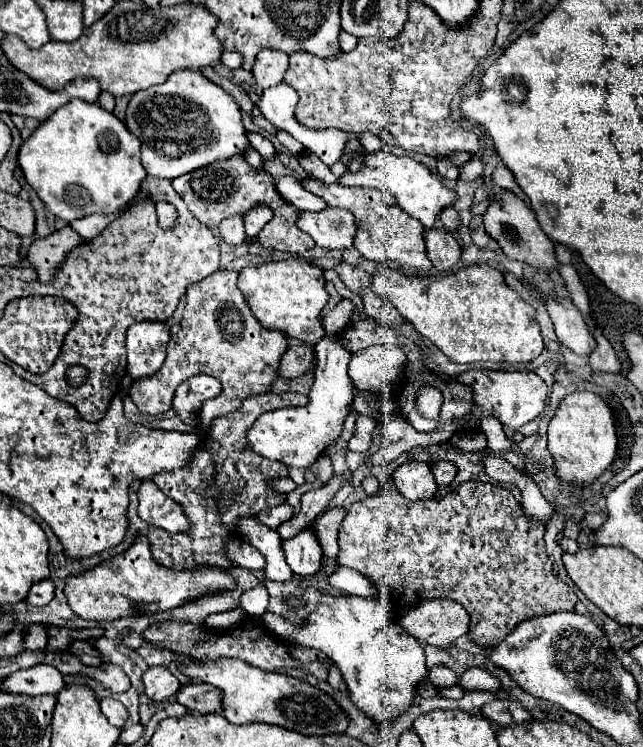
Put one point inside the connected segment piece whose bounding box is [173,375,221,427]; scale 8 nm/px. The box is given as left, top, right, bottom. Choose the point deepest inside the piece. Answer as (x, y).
(192, 394)

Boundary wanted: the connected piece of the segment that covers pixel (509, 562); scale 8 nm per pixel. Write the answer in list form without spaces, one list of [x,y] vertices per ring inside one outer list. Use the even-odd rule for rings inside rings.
[[[389,477],[381,493],[355,501],[349,507],[339,531],[339,563],[367,577],[379,591],[377,599],[395,613],[393,617],[397,621],[401,619],[397,613],[417,607],[423,599],[455,599],[471,617],[469,639],[487,649],[497,647],[521,619],[551,615],[553,611],[575,611],[577,595],[553,573],[553,563],[545,553],[543,533],[545,527],[531,523],[523,515],[521,503],[517,503],[513,493],[505,491],[503,485],[467,481],[445,497],[439,497],[439,501],[409,501],[399,495]],[[473,491],[483,491],[485,497],[477,499]]]

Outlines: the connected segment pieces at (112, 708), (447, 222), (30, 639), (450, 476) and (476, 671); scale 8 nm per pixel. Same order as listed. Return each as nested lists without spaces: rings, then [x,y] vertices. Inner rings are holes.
[[[109,697],[109,699],[101,699],[101,711],[103,711],[103,715],[107,717],[107,721],[111,723],[111,725],[115,725],[115,727],[123,727],[123,723],[125,723],[125,719],[127,719],[127,709],[119,703],[119,701],[115,701],[113,697]]]
[[[453,207],[443,209],[441,215],[439,215],[439,219],[441,219],[441,223],[443,223],[443,227],[445,227],[447,231],[455,231],[455,229],[461,225],[461,221],[459,221],[459,213],[457,213]]]
[[[31,624],[31,627],[29,627],[29,633],[25,635],[25,647],[31,649],[31,651],[41,651],[45,649],[47,640],[46,624]]]
[[[437,461],[431,465],[431,471],[435,475],[435,481],[439,487],[445,487],[449,485],[453,479],[455,479],[455,473],[457,473],[457,467],[451,463],[451,461]]]
[[[481,667],[467,669],[467,673],[461,675],[459,685],[467,687],[467,691],[491,691],[491,693],[501,691],[499,679],[493,673],[489,673],[487,669],[481,669]]]

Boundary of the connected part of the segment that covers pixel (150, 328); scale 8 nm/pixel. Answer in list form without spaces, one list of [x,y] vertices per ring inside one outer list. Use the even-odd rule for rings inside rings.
[[[141,321],[127,329],[127,371],[133,379],[159,371],[171,329],[165,321]]]

